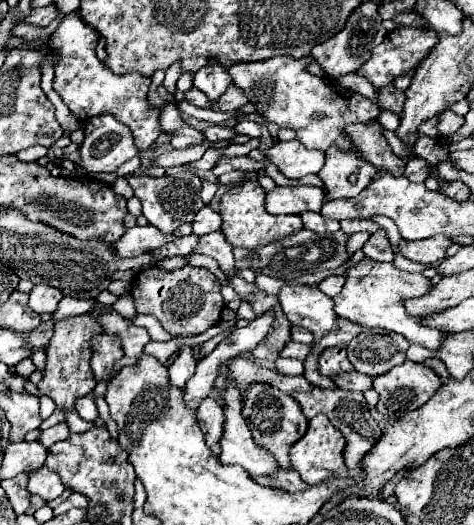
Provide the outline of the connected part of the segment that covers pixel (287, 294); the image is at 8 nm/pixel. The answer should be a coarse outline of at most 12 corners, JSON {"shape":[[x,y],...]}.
{"shape":[[288,285],[278,295],[292,325],[318,343],[336,329],[334,299],[320,289]]}

